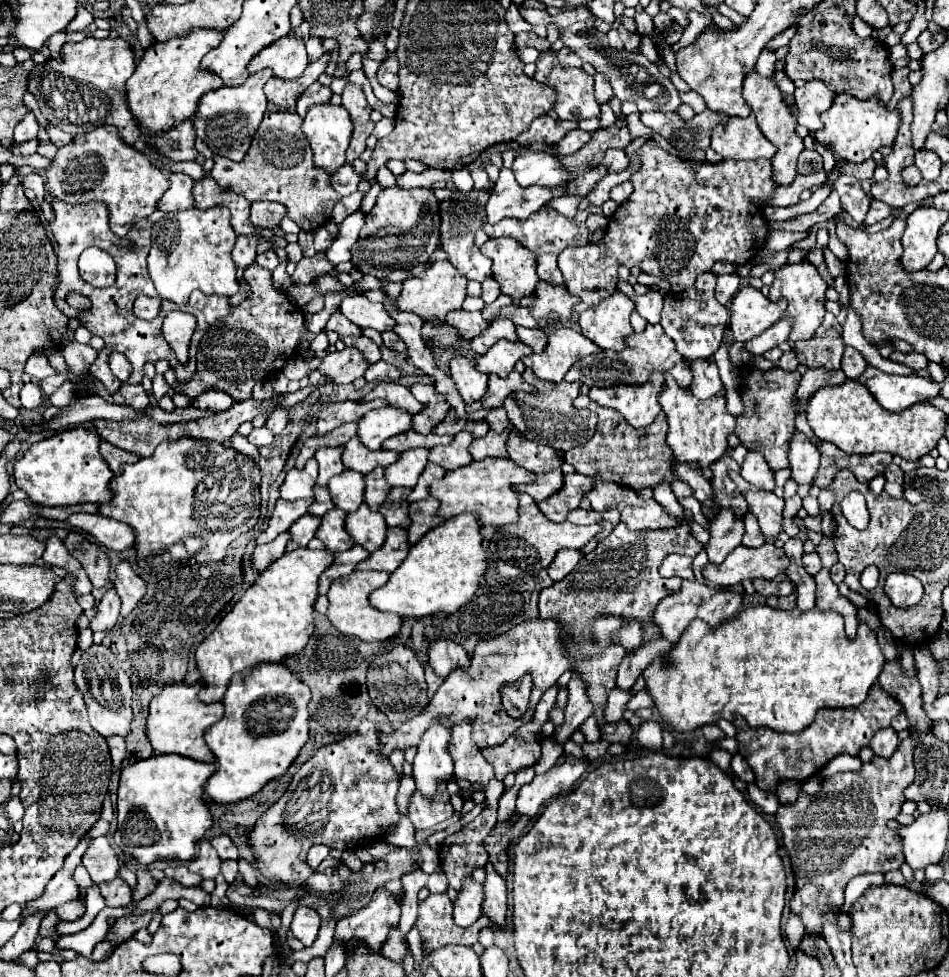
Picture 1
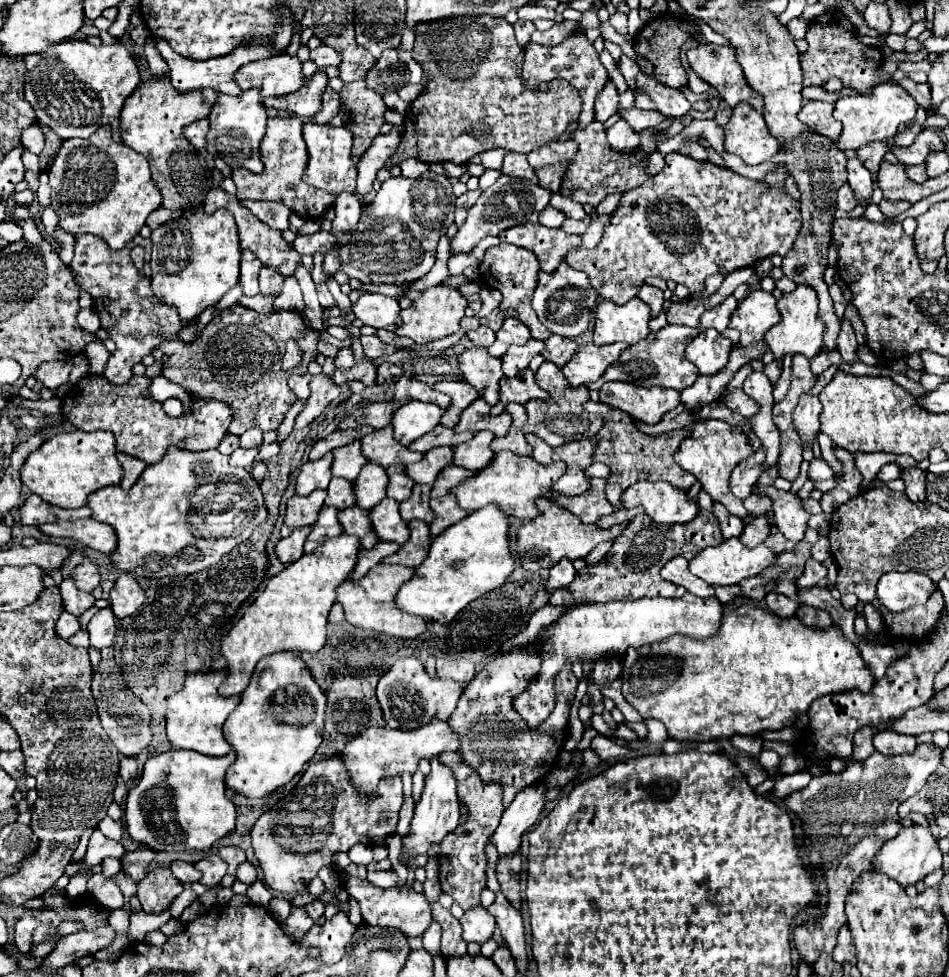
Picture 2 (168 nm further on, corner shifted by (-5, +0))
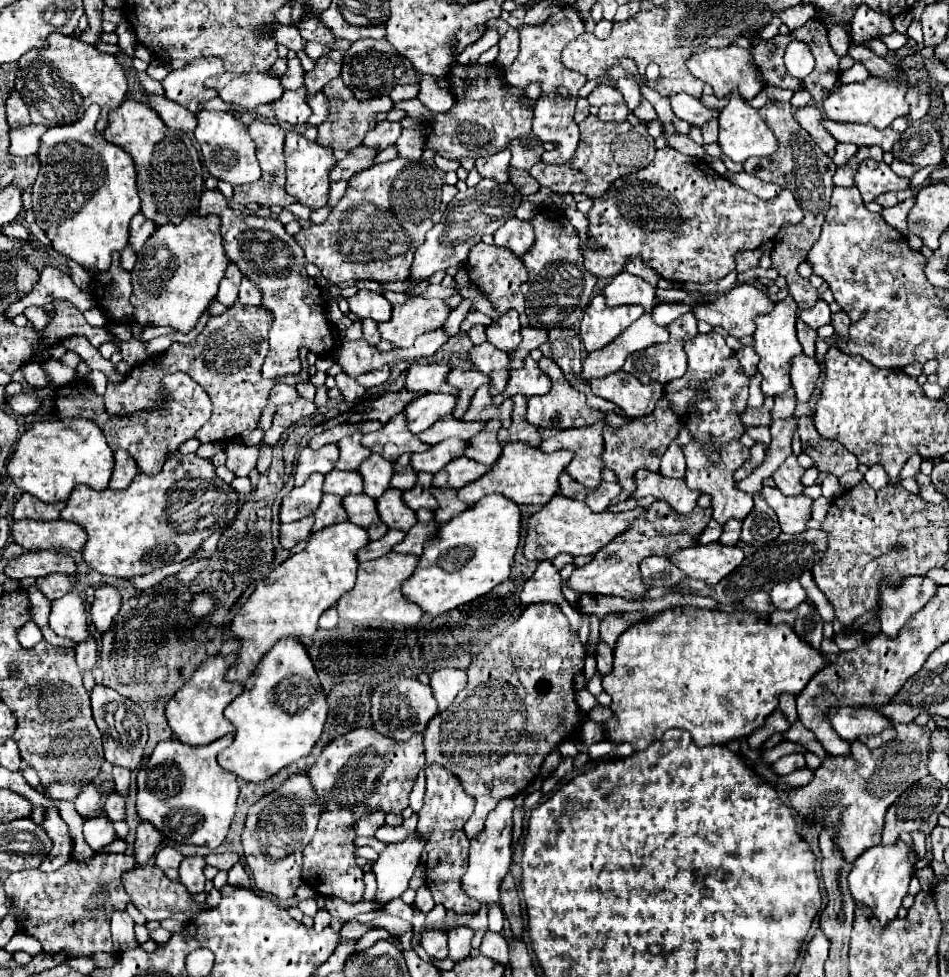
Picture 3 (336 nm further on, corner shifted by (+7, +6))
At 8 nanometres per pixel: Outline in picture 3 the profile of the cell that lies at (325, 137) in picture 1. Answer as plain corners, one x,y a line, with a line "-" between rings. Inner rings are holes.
289,130
285,138
285,162
287,162
287,194
291,194
299,204
317,210
327,202
329,192
329,170
335,164
333,150
317,146
317,142
305,140
301,134

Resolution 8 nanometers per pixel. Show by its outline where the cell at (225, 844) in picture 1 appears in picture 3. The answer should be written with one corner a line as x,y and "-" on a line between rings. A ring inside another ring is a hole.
221,852
221,854
209,854
205,856
205,862
215,866
217,870
223,870
223,872
229,872
229,868
233,864
239,862
239,856
235,852

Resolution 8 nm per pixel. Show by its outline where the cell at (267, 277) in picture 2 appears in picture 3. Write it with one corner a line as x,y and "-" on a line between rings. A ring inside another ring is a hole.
243,278
243,282
241,282
239,302
241,304
261,304
261,292
259,292
259,288
253,282
249,282
247,278

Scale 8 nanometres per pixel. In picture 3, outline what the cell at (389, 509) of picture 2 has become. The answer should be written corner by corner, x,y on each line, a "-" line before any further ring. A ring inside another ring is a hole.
389,488
381,498
377,498
377,510
379,510
381,520
389,528
397,528
397,530
407,532
417,522
415,510
411,510
403,502
403,492
395,490
395,488

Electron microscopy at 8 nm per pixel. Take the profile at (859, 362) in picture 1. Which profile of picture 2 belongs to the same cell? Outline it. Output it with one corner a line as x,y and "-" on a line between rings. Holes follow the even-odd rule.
843,320
843,326
841,326
839,338
837,338
837,348
839,348
839,354
843,356
843,360
845,360
847,364
859,362
859,358
857,358
859,344
857,344
857,340
855,340
853,326
851,326
847,320

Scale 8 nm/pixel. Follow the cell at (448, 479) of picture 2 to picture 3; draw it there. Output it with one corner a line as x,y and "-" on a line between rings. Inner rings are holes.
455,458
453,462
449,462
443,470
439,470
433,478
433,486
437,488
463,488
471,482
475,482
477,478
481,478
483,474
487,474
491,468
483,466
471,458

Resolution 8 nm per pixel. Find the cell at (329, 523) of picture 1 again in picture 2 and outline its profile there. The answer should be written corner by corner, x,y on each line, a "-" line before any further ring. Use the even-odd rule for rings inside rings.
357,506
343,508
343,510
339,510
339,522
341,522
343,534
359,536
359,544
369,550
369,548
373,548
377,544
377,538
375,538
373,530
371,530
367,514
369,514
367,510
357,508

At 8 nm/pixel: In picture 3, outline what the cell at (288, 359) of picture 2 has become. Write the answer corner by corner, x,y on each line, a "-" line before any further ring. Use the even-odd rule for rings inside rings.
205,190
199,204
199,214
217,214
221,218
221,236
227,258
247,276
263,294
263,306
273,312
273,326
269,330
269,354
263,364
265,378
299,372
299,348
305,346
317,356
331,356
339,346
333,324
327,320
327,300
317,282
307,276
307,258
297,246
295,238
285,232
283,224
273,218
261,218
233,210
219,190
-
299,334
299,338
295,338
-
297,340
297,342
295,342

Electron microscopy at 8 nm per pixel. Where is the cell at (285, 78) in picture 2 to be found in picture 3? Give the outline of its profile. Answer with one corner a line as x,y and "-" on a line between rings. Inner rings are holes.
269,72
261,74
221,74
207,80
207,88
213,88
223,102
229,102
233,106
255,110
259,104
277,102
283,94
279,76
273,76

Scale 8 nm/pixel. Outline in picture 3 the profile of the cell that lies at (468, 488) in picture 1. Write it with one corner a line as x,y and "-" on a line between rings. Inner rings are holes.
511,442
505,444
501,458
493,466
491,472
487,472
479,482
471,482
469,486
463,486
459,490
459,500
475,504
487,494
503,494
511,498
517,504
547,504
557,492
559,492
559,476
571,462
571,456
575,456
571,450
559,450
559,452
541,452
539,448
527,446
527,442

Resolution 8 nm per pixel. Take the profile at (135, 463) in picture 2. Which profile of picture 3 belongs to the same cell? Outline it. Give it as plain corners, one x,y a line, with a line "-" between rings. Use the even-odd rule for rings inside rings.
123,450
115,452
115,470
113,470
113,476
109,482
109,490
127,488
133,482
133,478
137,476
137,472
139,470
135,466
135,460
127,452
123,452

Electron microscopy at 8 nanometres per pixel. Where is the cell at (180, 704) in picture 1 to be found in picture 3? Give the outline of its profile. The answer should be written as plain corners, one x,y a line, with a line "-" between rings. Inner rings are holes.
235,654
229,656
209,656
191,676
191,680
169,700
167,704
167,722
173,734
189,746
205,746
217,738
235,730
231,722
223,716
227,704
243,692
243,682
227,682
225,674
233,666

